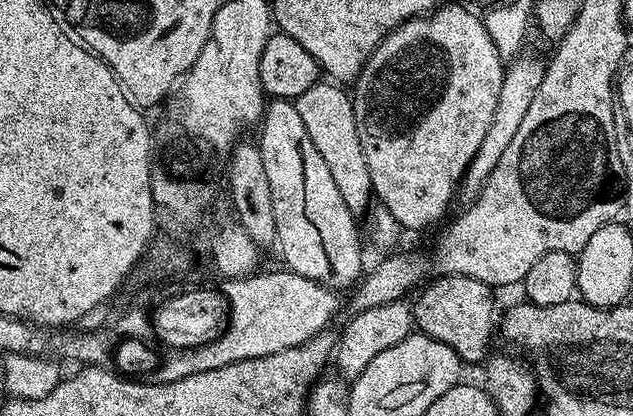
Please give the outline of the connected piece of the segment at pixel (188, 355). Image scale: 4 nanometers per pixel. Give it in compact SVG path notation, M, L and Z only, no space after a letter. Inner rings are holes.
M282 270L283 272L256 271L249 276L242 276L239 280L224 279L221 285L223 295L227 297L230 312L228 314L227 328L216 340L205 345L193 346L183 351L168 351L160 359L157 369L158 383L181 382L181 378L189 378L189 374L205 374L205 370L221 370L221 366L236 364L249 358L261 358L269 354L277 354L277 350L297 348L309 338L324 331L327 324L335 316L339 308L339 300L334 291L323 284L313 282L296 272Z

